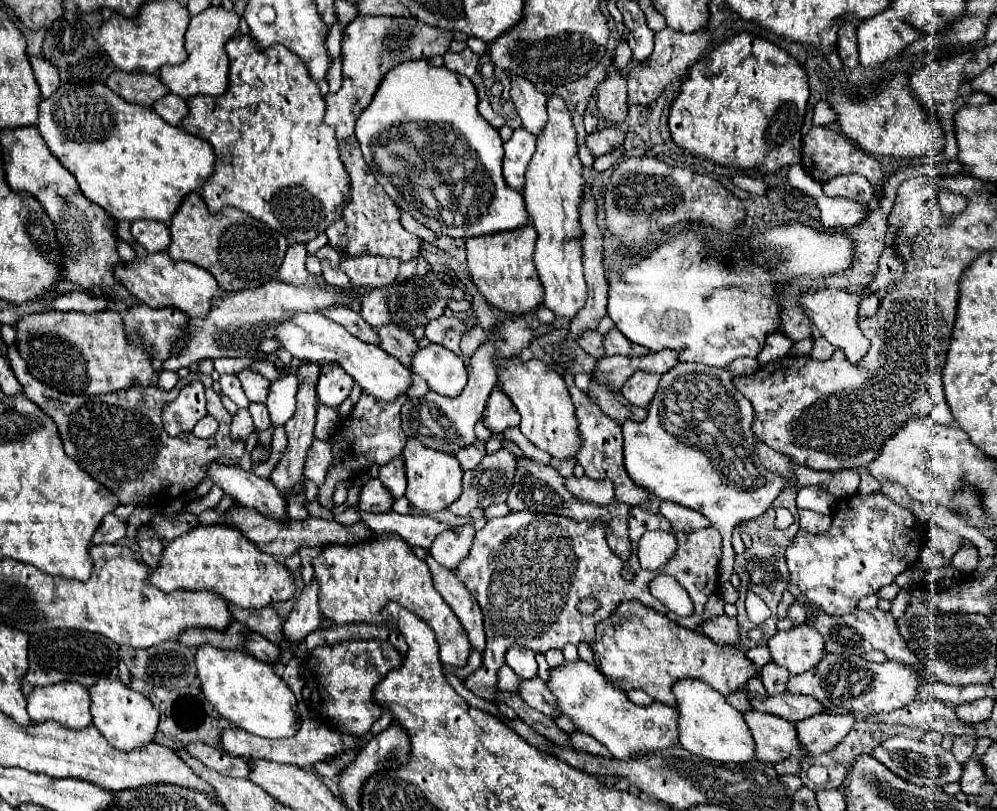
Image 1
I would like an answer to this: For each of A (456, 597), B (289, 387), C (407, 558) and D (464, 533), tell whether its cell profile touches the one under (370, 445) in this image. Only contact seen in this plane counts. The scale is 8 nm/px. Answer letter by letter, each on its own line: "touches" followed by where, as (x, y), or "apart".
A: apart
B: apart
C: apart
D: apart

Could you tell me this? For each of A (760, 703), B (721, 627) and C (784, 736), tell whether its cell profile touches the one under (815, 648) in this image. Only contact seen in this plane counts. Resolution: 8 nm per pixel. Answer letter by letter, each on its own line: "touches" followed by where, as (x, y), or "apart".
A: apart
B: apart
C: apart

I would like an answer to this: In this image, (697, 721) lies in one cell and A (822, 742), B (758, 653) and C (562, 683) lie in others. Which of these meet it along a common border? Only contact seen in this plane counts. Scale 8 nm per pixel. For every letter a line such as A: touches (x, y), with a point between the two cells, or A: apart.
A: apart
B: apart
C: touches (676, 724)

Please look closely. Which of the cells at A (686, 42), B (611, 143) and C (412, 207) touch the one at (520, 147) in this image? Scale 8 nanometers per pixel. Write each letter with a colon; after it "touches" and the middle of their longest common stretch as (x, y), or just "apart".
A: apart
B: apart
C: touches (502, 173)

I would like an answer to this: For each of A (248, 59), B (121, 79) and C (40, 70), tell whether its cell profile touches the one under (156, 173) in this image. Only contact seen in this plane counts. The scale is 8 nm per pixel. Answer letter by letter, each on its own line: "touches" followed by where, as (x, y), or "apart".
A: touches (208, 144)
B: touches (123, 98)
C: touches (52, 93)

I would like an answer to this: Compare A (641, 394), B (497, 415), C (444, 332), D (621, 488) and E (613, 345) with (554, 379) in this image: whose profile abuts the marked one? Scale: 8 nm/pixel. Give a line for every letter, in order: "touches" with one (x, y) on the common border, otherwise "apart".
A: apart
B: touches (511, 401)
C: apart
D: touches (578, 421)
E: apart

